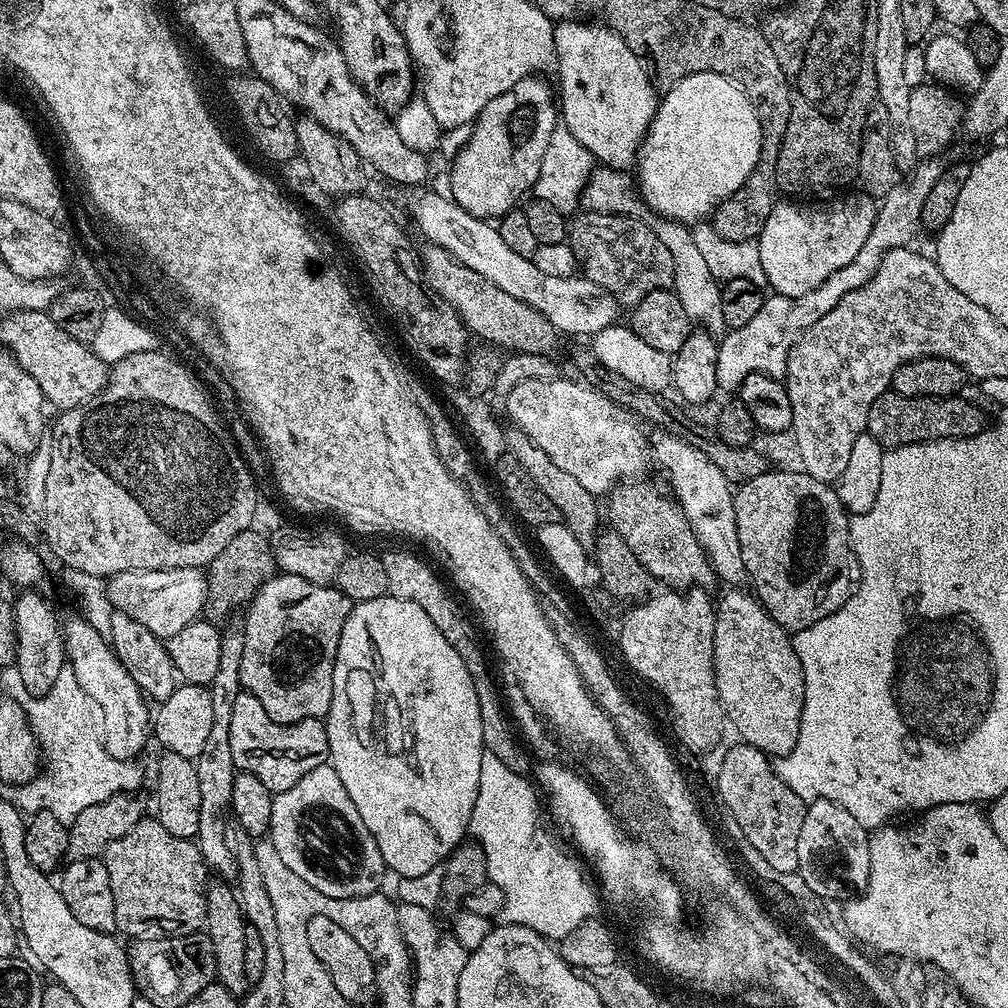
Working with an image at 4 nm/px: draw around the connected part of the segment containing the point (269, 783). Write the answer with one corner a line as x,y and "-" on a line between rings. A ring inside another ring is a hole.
241,690
238,698
234,698
234,711
230,717
230,754
234,754
234,762
239,771
254,774
254,778
260,779
275,794
290,790
290,786
294,786
298,778
310,774
310,770
318,766
329,763
328,729
323,719
306,718
293,724
274,722
274,718
270,718
266,710
262,710
262,702
258,702
258,698

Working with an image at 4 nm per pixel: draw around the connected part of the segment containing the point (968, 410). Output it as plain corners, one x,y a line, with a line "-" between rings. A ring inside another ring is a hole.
891,390
883,392
870,406
867,435
872,436
885,450
907,444
925,444
927,440
949,440
973,436
986,426
984,412
976,404
963,400
963,395
942,398
906,398

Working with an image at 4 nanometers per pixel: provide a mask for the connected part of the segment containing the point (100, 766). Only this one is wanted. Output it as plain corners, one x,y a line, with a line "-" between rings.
64,667
58,674
58,682
50,686
45,696
35,697
31,703
32,732
40,742
48,773
37,774
15,789
14,804
20,812
35,814
47,810
70,826
86,806
136,790
132,788
140,784
139,763
116,760
106,751
89,698
78,686
78,678
74,678
71,668

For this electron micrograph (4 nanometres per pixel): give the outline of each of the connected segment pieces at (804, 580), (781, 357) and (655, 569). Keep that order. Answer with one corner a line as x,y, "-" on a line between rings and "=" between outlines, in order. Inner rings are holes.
769,470
741,483
732,497
734,522
738,526
738,542
742,546
742,562
746,562
751,591
778,626
795,634
822,622
848,601
854,591
850,514
840,501
833,485
810,478
808,472
788,473
=
936,158
921,159
916,167
907,173
906,178
901,179
900,183
894,186
894,190
890,190
890,194
882,197
870,238
866,238
866,246
858,250
854,262
842,266
842,270
830,274
830,278
826,278
826,282
822,282
818,288
801,296
769,295
762,310
758,310
758,314
754,314
754,318
750,318
746,326
724,332
717,350
717,389
739,389
740,383
746,377
759,372
765,372
767,376
783,377
790,350
802,333
814,326
818,318
830,314
830,310
834,310
834,306
838,306
838,302
842,302
842,298
846,298
850,290
858,290
866,282
870,282
886,253
895,248
909,247
913,243
912,239
918,234
921,235
922,205
926,202
926,194
930,194
934,182
945,169
945,165
939,164
940,162
=
624,482
612,489
607,497
608,508
606,504
606,520
610,523
611,531
617,532
626,545
634,550
634,555
642,566
652,575
653,581
660,580
672,590
687,590
690,588
709,587
708,583
713,583
714,573
712,571
712,561
704,553
704,548
700,540
694,534
686,514
680,509
679,503
667,491
659,492
652,484
640,484
644,482

